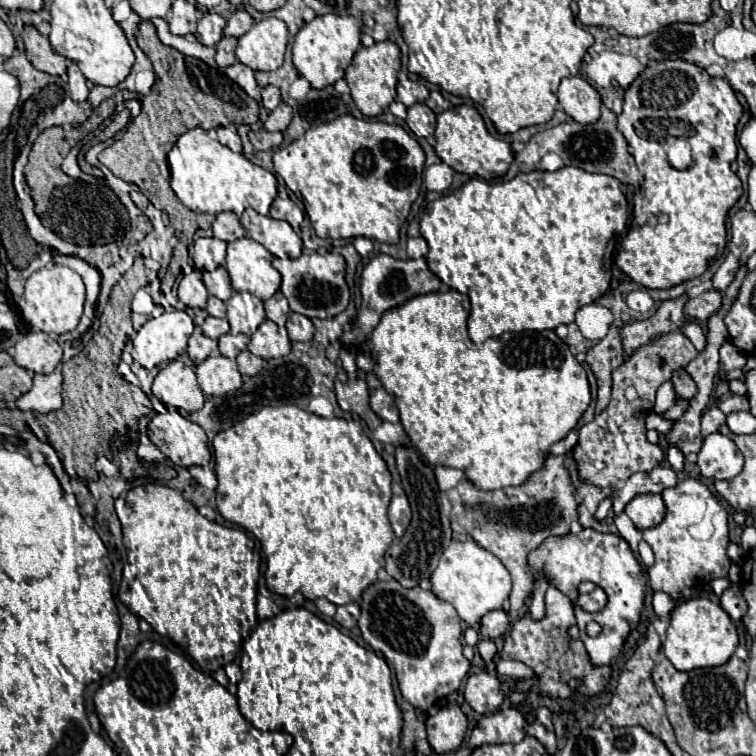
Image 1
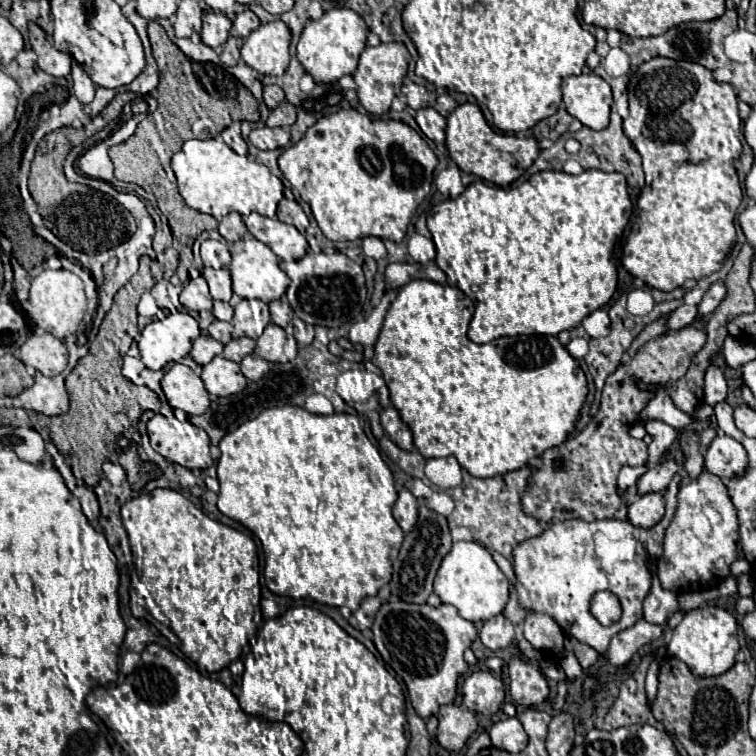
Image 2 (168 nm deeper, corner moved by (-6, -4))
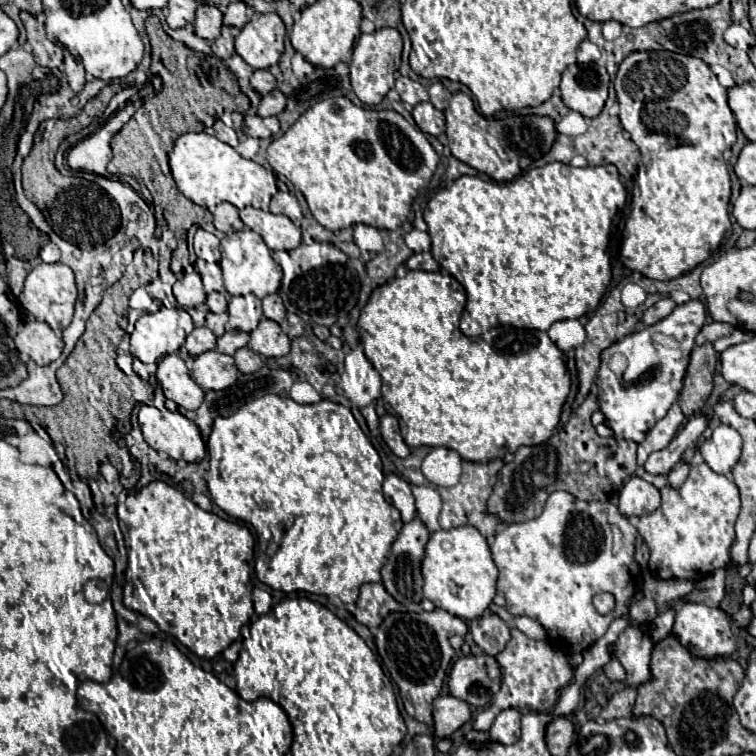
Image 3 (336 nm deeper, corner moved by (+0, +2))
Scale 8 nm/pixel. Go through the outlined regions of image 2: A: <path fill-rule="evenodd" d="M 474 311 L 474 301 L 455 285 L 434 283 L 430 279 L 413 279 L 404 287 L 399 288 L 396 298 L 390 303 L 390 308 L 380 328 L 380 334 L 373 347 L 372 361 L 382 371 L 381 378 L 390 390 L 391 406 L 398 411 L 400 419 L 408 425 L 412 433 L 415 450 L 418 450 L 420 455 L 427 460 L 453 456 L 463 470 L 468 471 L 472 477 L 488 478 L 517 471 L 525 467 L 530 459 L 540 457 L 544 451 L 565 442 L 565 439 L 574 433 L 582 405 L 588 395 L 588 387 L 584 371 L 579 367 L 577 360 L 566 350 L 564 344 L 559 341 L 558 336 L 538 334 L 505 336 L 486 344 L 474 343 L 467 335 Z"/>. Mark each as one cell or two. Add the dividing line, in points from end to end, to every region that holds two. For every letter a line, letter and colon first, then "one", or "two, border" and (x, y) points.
A: one

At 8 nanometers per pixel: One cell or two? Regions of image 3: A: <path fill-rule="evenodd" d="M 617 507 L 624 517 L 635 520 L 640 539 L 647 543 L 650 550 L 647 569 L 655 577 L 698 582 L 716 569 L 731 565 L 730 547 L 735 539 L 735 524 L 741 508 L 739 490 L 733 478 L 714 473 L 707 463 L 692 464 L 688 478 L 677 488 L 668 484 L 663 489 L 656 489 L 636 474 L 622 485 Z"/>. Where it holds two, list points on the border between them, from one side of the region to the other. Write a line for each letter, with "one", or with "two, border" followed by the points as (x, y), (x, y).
A: two, border (659, 490), (660, 504), (654, 510), (634, 519)

